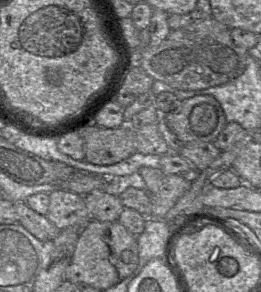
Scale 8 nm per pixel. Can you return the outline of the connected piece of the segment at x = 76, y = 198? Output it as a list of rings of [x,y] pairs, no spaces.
[[[55,190],[49,193],[49,207],[46,217],[59,229],[84,226],[89,213],[84,197],[69,190]]]

